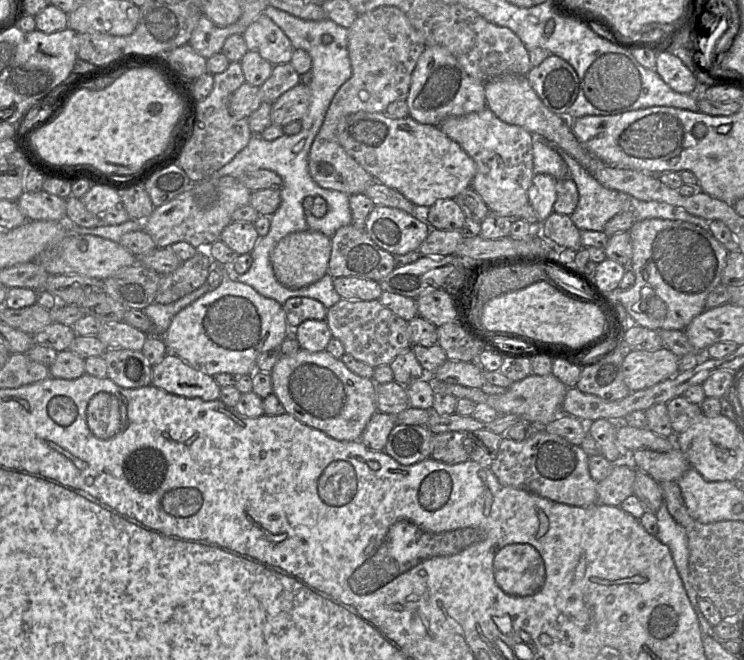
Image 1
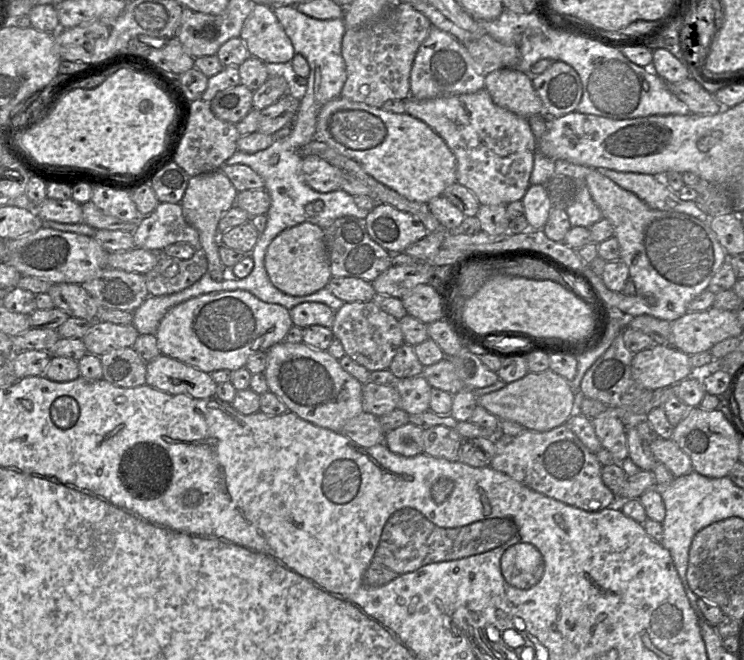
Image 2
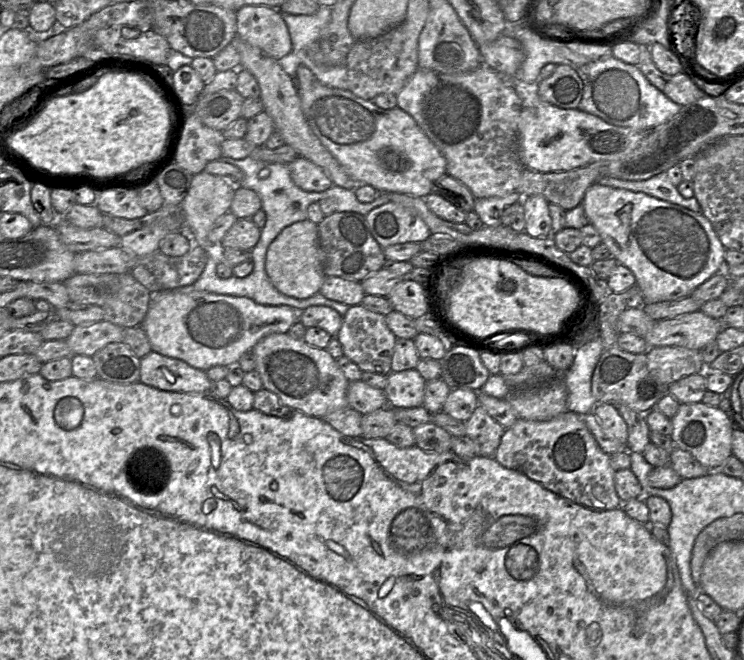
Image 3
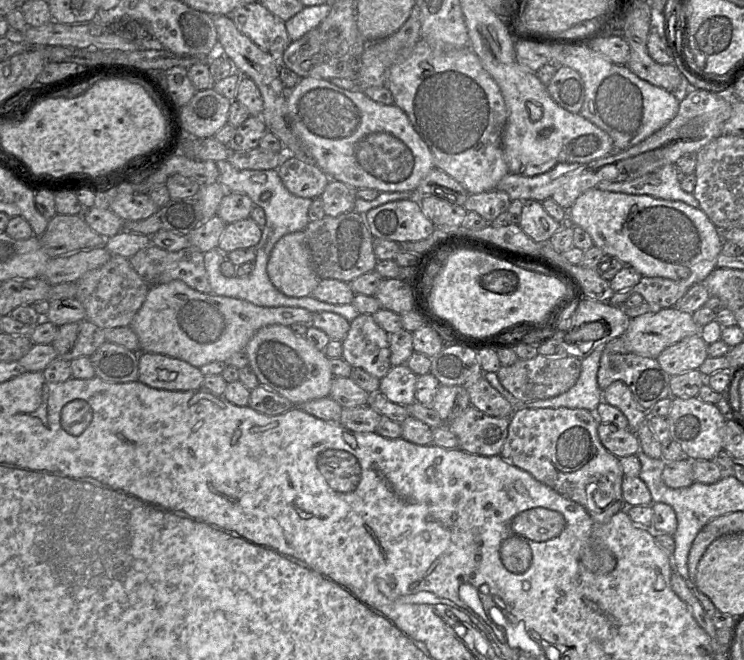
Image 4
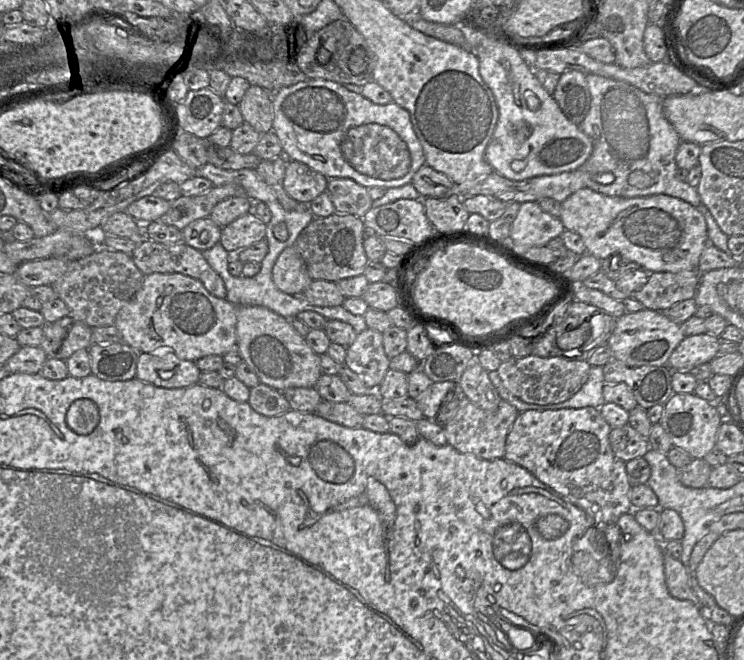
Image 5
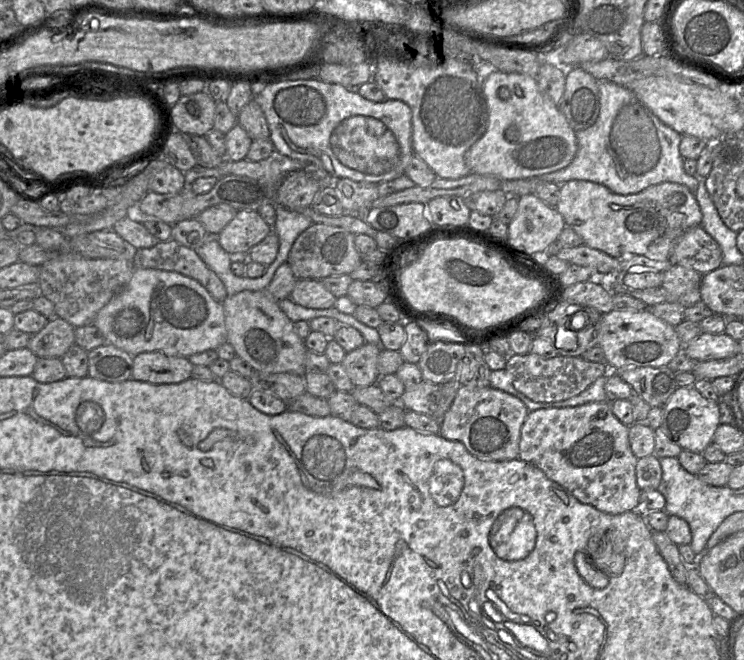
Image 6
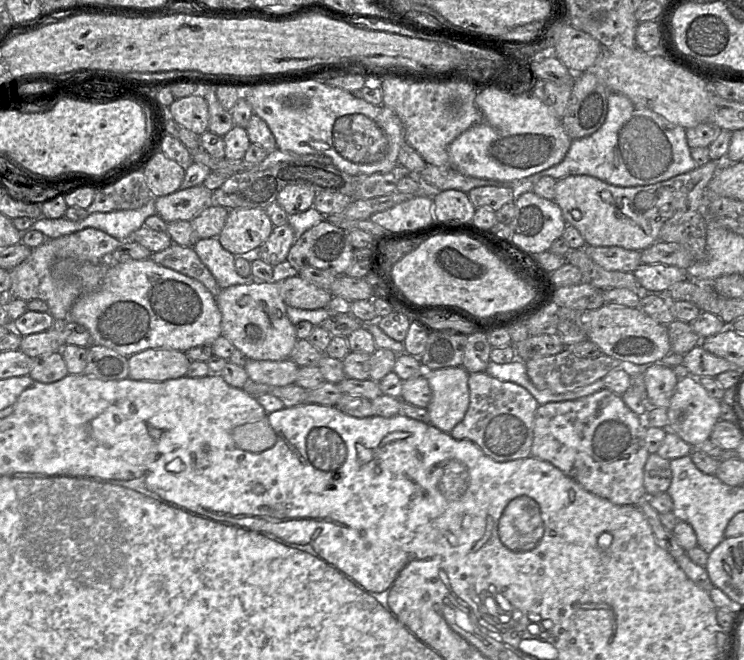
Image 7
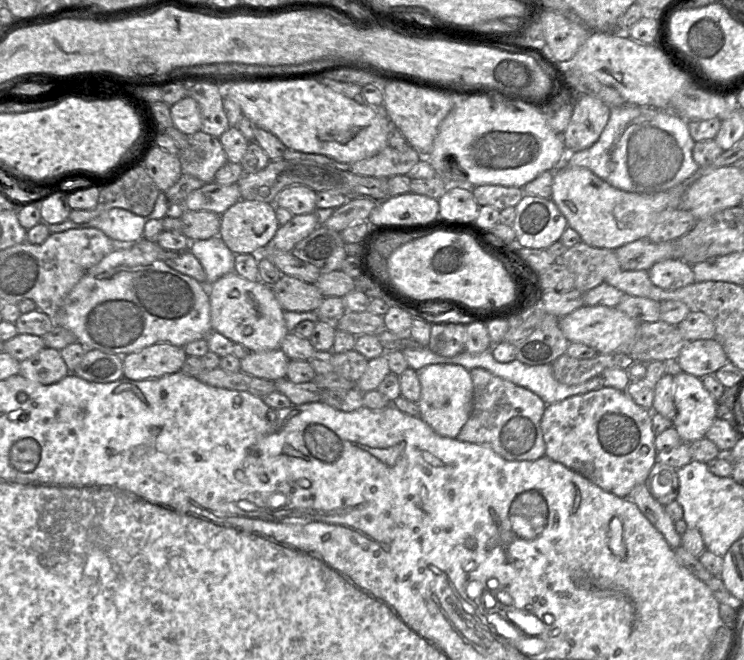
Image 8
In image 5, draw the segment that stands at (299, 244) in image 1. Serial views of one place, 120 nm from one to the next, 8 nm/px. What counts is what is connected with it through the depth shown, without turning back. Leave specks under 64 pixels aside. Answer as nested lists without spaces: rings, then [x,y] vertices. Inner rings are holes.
[[[294,246],[286,247],[278,256],[273,268],[272,279],[284,293],[302,296],[312,282],[306,265]]]

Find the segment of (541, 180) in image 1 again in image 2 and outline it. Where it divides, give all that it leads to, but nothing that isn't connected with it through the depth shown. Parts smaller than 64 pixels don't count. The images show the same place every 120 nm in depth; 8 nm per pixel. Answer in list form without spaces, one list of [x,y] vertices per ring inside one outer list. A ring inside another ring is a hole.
[[[543,184],[530,185],[522,198],[522,203],[524,216],[530,229],[543,229],[552,209],[552,203],[545,186]]]

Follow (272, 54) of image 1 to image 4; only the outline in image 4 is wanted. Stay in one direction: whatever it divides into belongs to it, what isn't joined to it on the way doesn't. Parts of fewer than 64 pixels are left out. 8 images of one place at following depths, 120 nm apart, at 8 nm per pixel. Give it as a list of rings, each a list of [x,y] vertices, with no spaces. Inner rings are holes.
[[[259,2],[239,6],[229,16],[242,34],[273,55],[281,55],[292,42],[285,22]]]

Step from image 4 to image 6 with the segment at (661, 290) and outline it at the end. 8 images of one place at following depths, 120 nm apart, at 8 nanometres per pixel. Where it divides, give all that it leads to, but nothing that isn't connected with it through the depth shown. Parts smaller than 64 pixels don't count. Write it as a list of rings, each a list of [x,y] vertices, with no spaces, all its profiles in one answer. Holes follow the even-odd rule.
[[[670,264],[663,270],[663,287],[670,294],[677,296],[677,302],[690,307],[701,301],[700,284],[702,275],[693,269],[679,264]]]

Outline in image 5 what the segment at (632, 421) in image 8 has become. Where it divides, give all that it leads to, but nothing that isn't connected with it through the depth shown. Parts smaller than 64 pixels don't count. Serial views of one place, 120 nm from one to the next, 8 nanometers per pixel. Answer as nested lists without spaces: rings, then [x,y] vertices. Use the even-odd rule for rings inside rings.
[[[594,407],[519,412],[507,435],[503,458],[529,471],[539,481],[591,515],[594,522],[602,520],[608,525],[615,524],[621,515],[633,512],[634,508],[630,500],[632,486],[625,462],[615,456],[610,445],[611,429],[599,408]]]

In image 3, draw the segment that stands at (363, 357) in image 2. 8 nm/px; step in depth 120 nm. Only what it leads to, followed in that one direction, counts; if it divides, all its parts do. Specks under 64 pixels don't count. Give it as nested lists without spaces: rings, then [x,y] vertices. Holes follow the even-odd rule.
[[[362,304],[349,307],[342,319],[336,336],[343,355],[353,361],[362,371],[388,375],[391,371],[396,335],[388,327],[385,315],[365,308]]]

